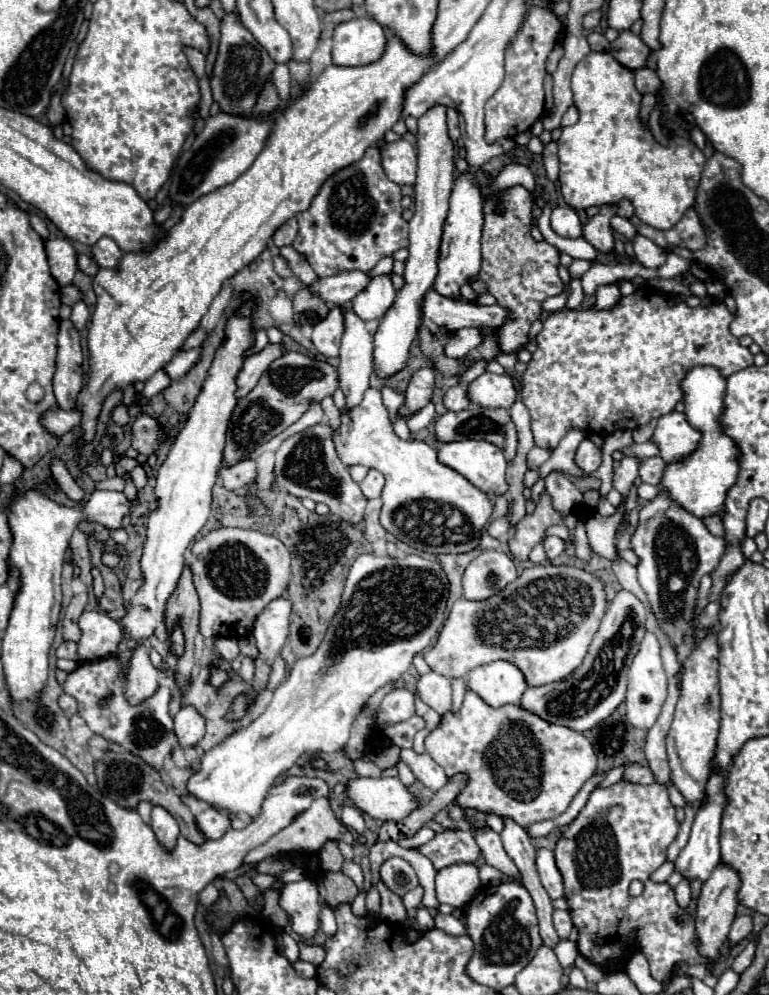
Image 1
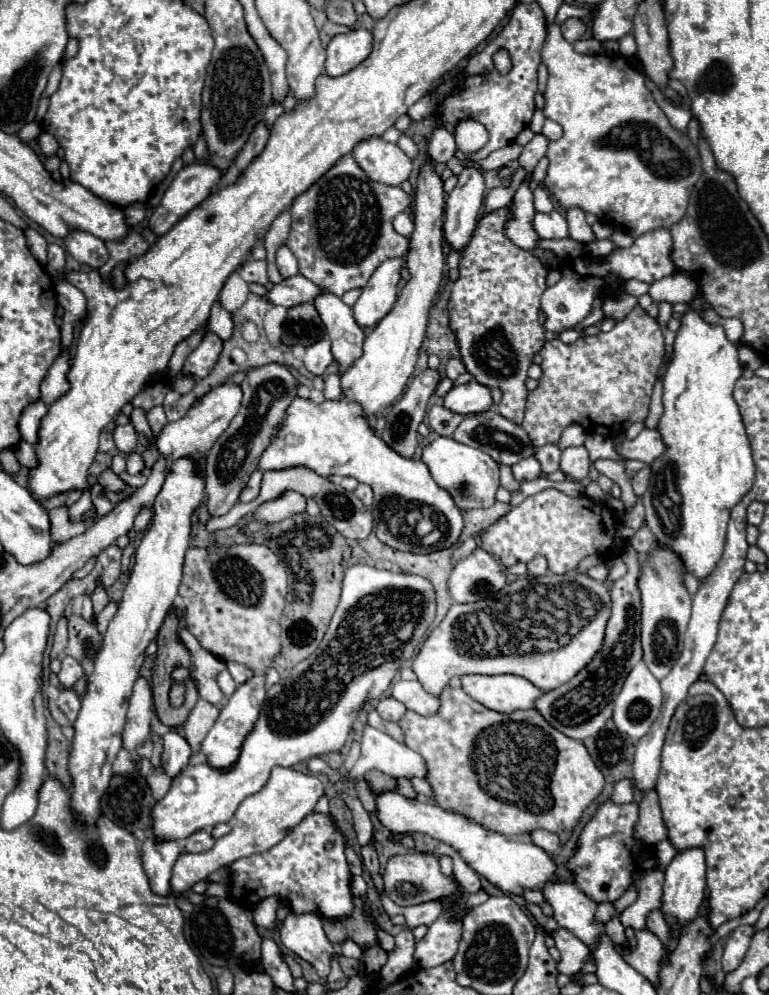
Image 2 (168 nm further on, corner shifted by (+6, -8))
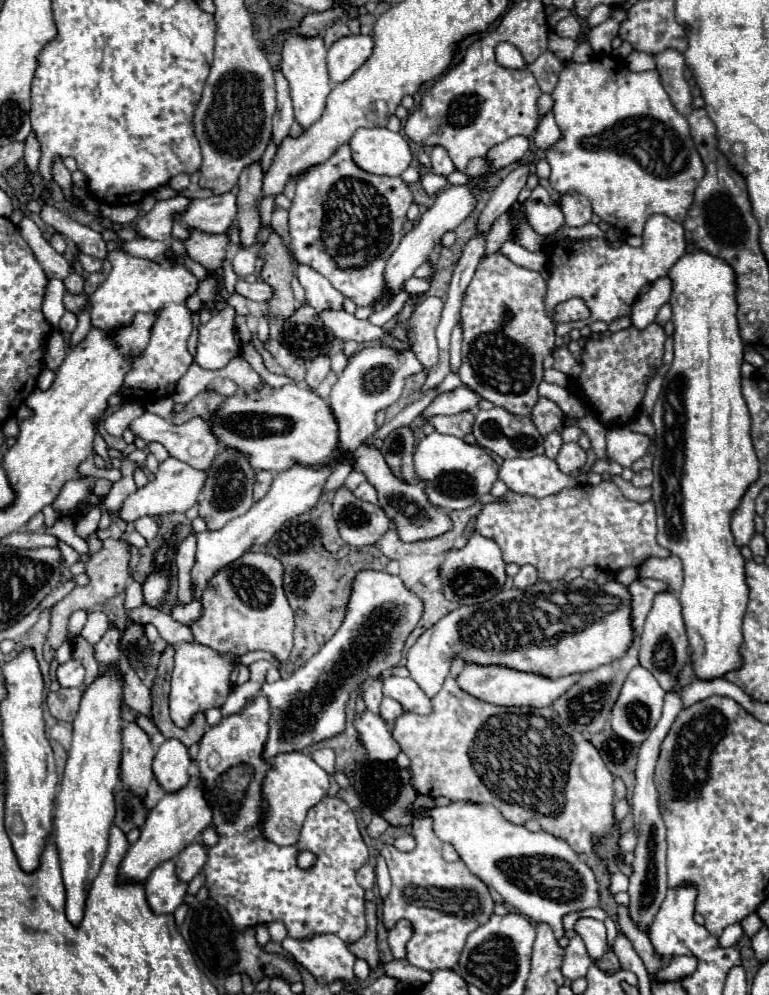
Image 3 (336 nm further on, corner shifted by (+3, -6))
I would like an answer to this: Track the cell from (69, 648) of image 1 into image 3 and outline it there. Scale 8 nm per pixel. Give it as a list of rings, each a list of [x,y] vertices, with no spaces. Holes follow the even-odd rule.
[[[73,658],[57,668],[57,680],[65,688],[81,686],[83,678],[85,678],[85,668],[77,660],[73,660]]]

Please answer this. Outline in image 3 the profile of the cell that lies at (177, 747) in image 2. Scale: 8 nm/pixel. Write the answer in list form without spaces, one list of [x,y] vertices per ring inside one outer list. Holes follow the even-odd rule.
[[[167,738],[153,760],[153,774],[165,792],[175,792],[183,788],[189,780],[189,752],[187,746],[175,738]]]

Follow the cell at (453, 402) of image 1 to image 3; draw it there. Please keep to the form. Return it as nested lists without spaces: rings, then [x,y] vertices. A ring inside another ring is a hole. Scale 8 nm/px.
[[[461,412],[461,414],[453,414],[453,416],[433,416],[431,424],[441,434],[451,434],[451,436],[457,436],[457,438],[465,438],[467,434],[471,434],[473,418],[475,418],[473,412]]]

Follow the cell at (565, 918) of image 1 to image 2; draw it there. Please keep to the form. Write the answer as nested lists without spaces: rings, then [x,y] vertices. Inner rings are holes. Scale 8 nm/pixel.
[[[564,928],[556,930],[552,936],[556,942],[556,948],[560,950],[558,972],[562,972],[566,976],[580,972],[588,958],[588,948],[578,938],[572,938],[572,934],[568,934],[568,930],[564,930]]]

